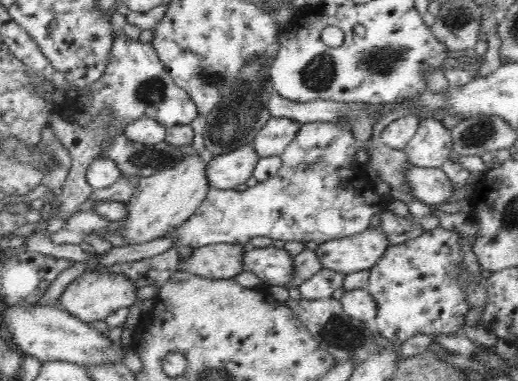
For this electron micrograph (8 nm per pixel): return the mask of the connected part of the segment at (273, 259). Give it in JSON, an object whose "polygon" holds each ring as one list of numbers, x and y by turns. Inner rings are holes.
{"polygon":[[268,246,254,248,243,254,241,260,245,271,252,271,265,284,288,287,294,278,292,256,284,248]]}

